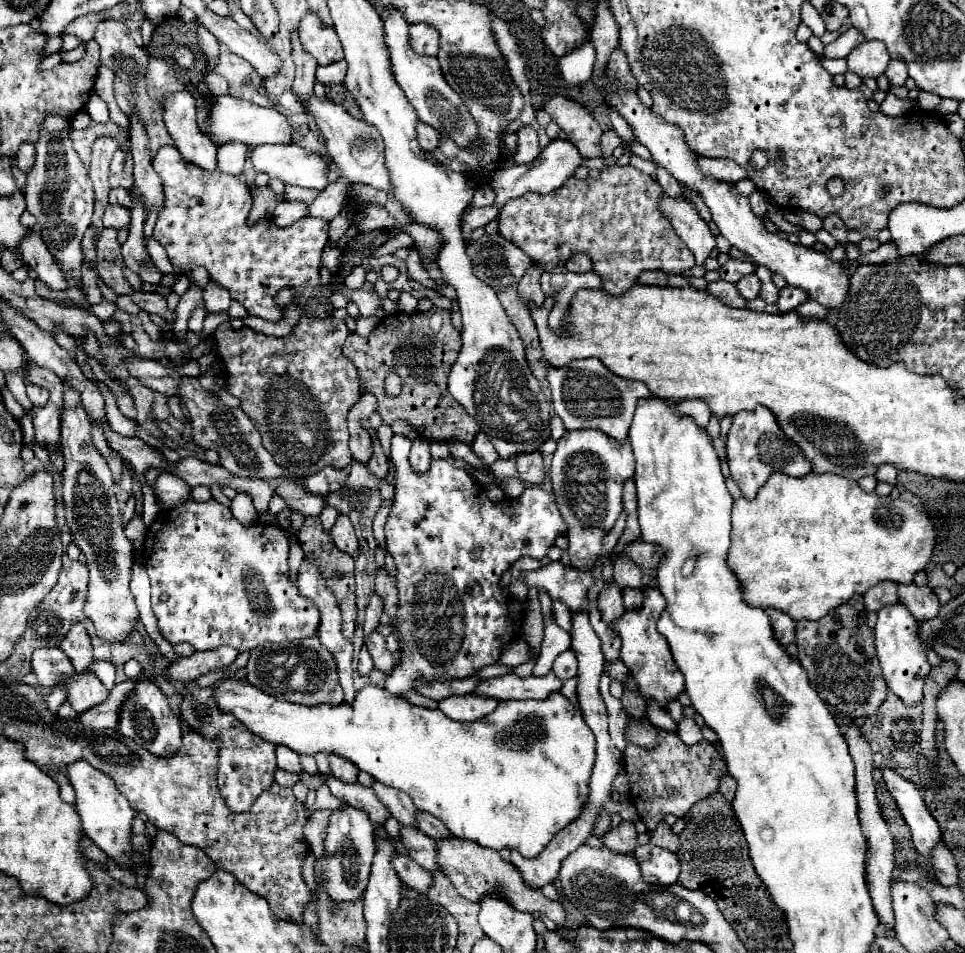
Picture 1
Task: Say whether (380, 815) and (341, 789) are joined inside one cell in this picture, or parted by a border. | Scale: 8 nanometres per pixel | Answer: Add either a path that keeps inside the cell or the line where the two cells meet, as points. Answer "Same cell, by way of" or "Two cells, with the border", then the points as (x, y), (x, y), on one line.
Same cell, by way of (364, 796)

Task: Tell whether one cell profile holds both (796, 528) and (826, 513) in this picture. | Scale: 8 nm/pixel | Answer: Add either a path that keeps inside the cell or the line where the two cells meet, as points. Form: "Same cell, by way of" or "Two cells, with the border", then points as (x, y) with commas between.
Same cell, by way of (818, 530)

